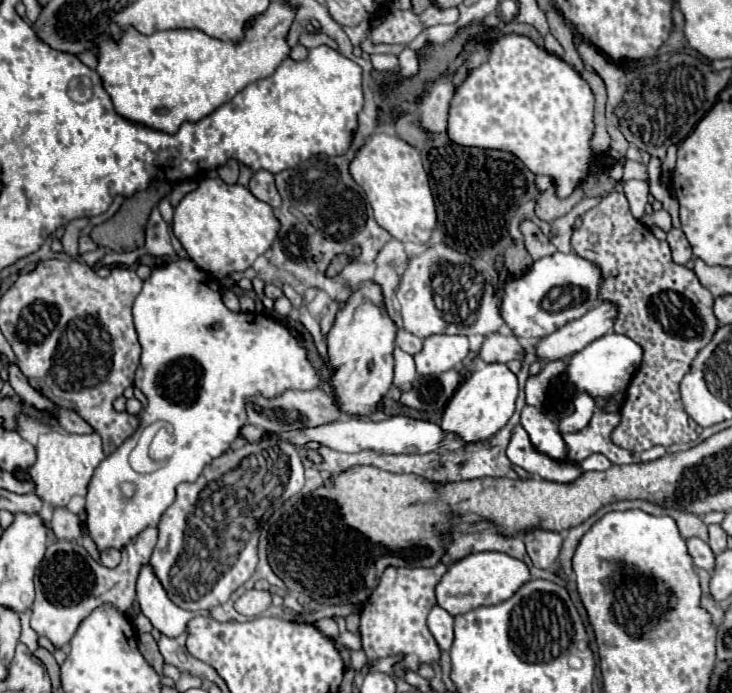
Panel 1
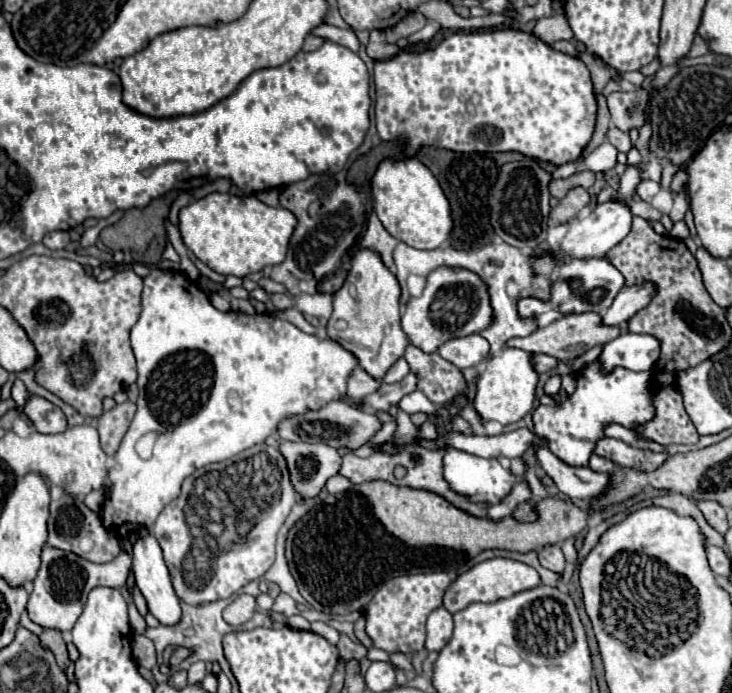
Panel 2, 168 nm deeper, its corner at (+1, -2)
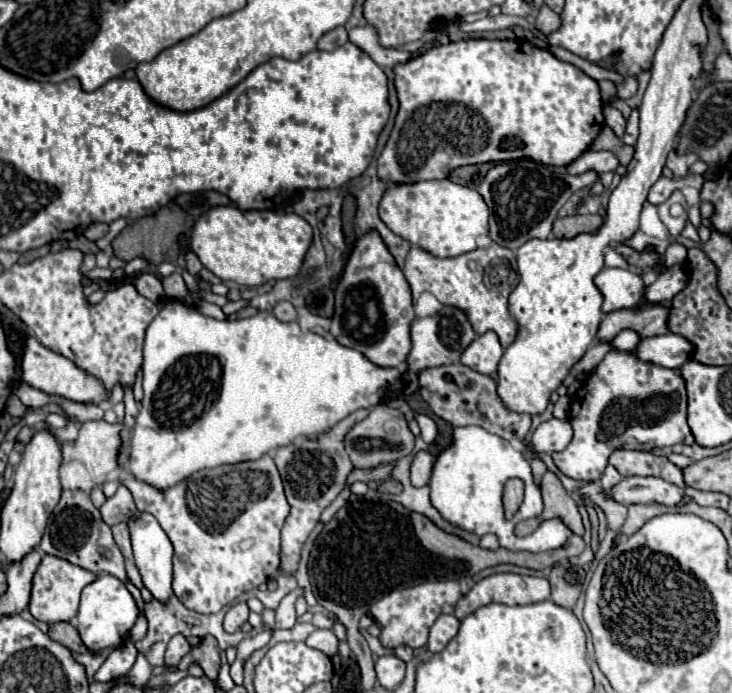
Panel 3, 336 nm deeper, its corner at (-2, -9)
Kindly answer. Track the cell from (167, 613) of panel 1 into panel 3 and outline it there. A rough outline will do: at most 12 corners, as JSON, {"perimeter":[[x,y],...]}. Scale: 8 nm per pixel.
{"perimeter":[[154,515],[130,517],[134,561],[154,599],[172,595],[172,543]]}

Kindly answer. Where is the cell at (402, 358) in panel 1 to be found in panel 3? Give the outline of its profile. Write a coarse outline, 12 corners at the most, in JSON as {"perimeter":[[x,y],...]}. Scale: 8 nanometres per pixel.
{"perimeter":[[416,415],[420,437],[430,445],[436,435],[436,423],[426,415]]}

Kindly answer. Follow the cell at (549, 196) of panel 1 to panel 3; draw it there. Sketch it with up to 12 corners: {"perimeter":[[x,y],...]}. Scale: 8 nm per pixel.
{"perimeter":[[570,215],[554,221],[558,239],[594,233],[600,215]]}

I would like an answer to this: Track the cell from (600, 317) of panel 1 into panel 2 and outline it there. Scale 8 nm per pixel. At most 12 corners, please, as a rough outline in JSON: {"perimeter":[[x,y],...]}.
{"perimeter":[[653,286],[623,288],[601,324],[619,326],[653,298]]}

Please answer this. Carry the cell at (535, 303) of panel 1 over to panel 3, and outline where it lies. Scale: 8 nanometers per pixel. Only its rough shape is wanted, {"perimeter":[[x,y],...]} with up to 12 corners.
{"perimeter":[[602,269],[594,279],[602,311],[630,309],[644,299],[632,269]]}

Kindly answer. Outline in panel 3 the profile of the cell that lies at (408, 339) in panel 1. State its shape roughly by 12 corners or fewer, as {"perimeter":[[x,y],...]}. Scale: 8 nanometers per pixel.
{"perimeter":[[462,363],[420,373],[420,395],[454,427],[520,441],[532,415],[510,411],[496,379]]}

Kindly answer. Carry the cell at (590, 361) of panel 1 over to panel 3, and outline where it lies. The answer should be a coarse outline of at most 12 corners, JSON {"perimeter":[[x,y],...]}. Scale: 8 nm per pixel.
{"perimeter":[[678,333],[646,337],[644,361],[678,369],[692,357],[692,341]]}

